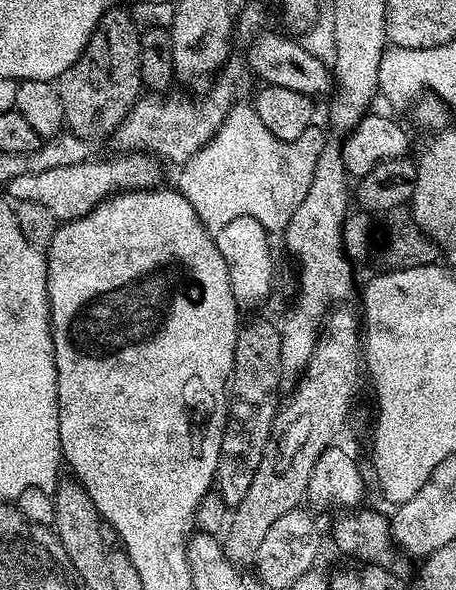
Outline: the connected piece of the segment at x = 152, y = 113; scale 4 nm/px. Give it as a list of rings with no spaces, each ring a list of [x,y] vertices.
[[[231,61],[210,84],[211,92],[201,96],[199,103],[187,95],[168,94],[164,97],[159,93],[144,94],[135,102],[135,108],[127,114],[121,126],[115,130],[113,143],[116,143],[118,150],[123,153],[141,151],[163,161],[172,159],[176,165],[182,165],[219,132],[231,108],[236,106],[242,100],[239,98],[246,93],[247,77],[249,79],[248,68],[244,64],[242,67],[241,64]]]

